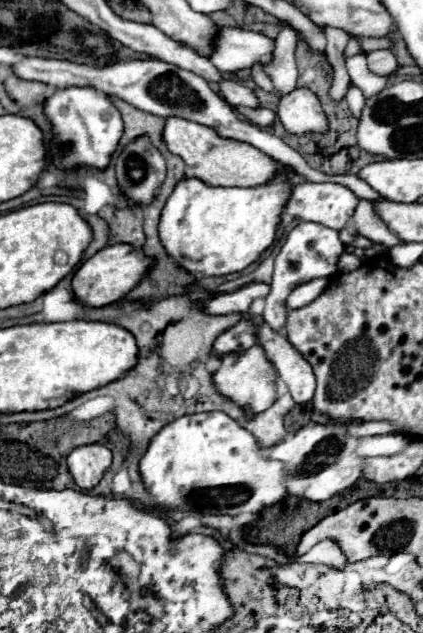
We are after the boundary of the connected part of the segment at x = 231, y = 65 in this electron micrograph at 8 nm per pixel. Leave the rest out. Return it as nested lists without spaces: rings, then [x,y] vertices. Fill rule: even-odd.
[[[219,28],[213,40],[213,54],[209,56],[211,64],[219,72],[235,72],[241,68],[251,68],[255,62],[267,64],[273,52],[273,40],[251,32],[245,28]]]

